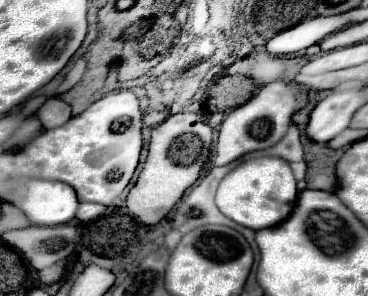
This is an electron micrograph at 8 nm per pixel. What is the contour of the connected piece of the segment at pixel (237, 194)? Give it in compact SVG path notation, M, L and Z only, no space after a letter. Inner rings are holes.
M255 157L239 163L219 183L215 203L223 215L249 229L265 229L285 221L297 199L297 181L289 161L281 157Z

